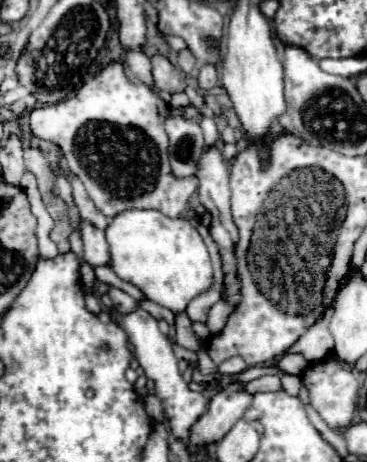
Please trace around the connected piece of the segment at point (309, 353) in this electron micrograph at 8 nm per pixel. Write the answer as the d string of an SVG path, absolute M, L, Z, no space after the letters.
M328 306L324 318L320 318L320 322L314 322L310 330L286 354L302 354L308 362L318 362L330 356L334 350L334 338L328 330L330 314L332 314L332 306Z

